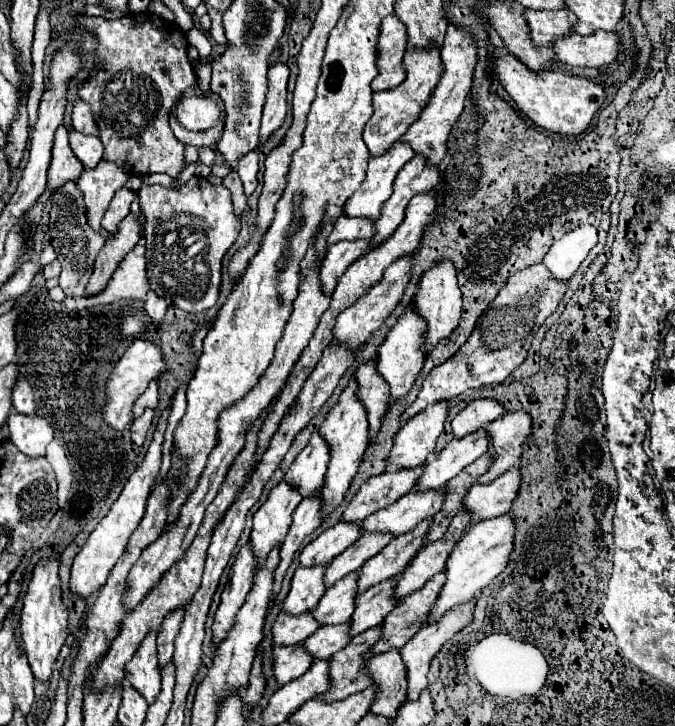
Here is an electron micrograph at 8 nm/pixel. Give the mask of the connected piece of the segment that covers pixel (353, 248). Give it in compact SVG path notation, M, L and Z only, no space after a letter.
M354 240L354 242L336 242L328 246L326 256L322 260L320 270L320 282L322 282L322 294L332 294L336 288L338 278L346 272L346 268L358 260L368 250L366 240Z

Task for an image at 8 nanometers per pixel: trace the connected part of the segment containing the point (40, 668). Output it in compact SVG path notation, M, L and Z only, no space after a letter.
M60 556L42 558L34 570L32 578L28 582L28 590L24 594L24 608L22 608L22 650L30 662L30 668L38 680L48 680L52 674L52 664L58 658L60 648L64 646L64 640L68 636L68 616L70 608L62 600L62 588L60 588L60 576L58 576Z

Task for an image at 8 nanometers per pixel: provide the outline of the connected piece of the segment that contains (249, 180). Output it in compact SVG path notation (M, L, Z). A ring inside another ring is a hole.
M250 152L250 154L244 154L240 160L238 160L238 174L244 182L244 192L246 196L250 196L256 188L256 174L258 174L258 154L256 152Z

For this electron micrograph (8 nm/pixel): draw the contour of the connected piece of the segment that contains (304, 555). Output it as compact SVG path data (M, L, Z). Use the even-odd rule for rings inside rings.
M338 522L336 526L324 530L316 540L312 540L298 556L302 568L328 564L332 558L336 558L340 552L344 552L348 546L356 542L356 538L362 536L362 530L356 524Z

